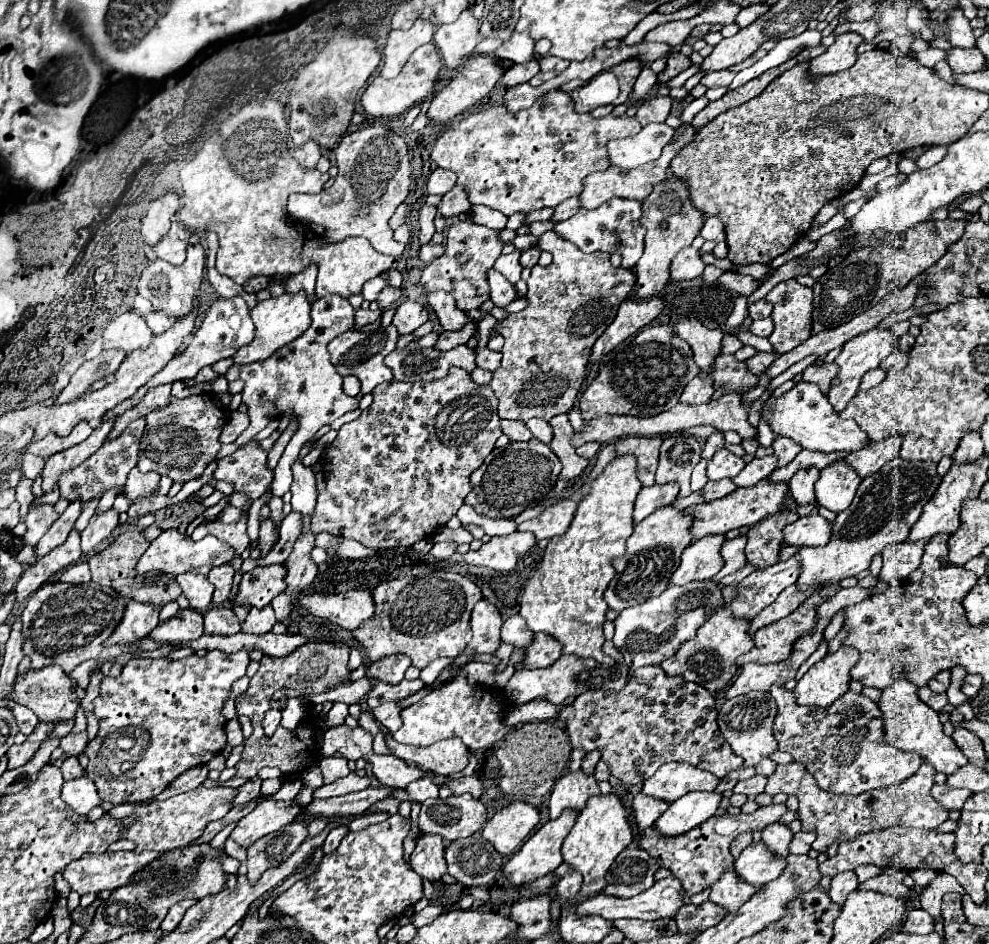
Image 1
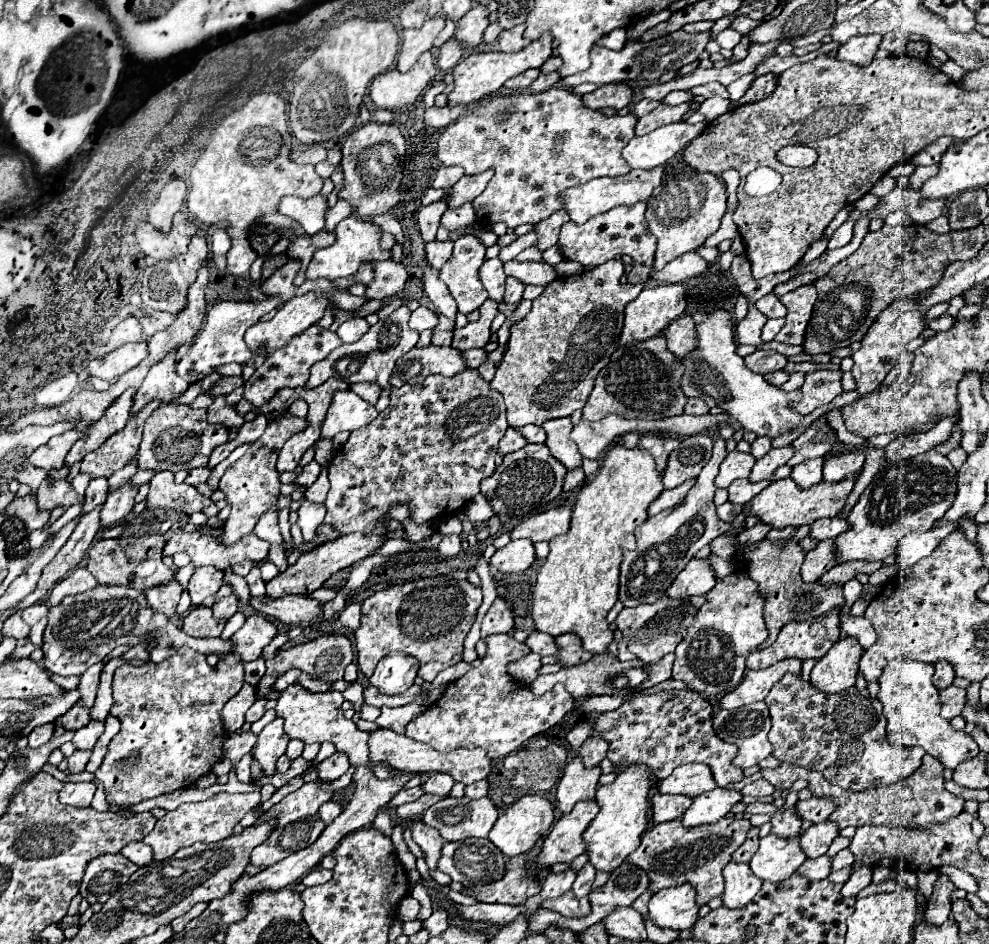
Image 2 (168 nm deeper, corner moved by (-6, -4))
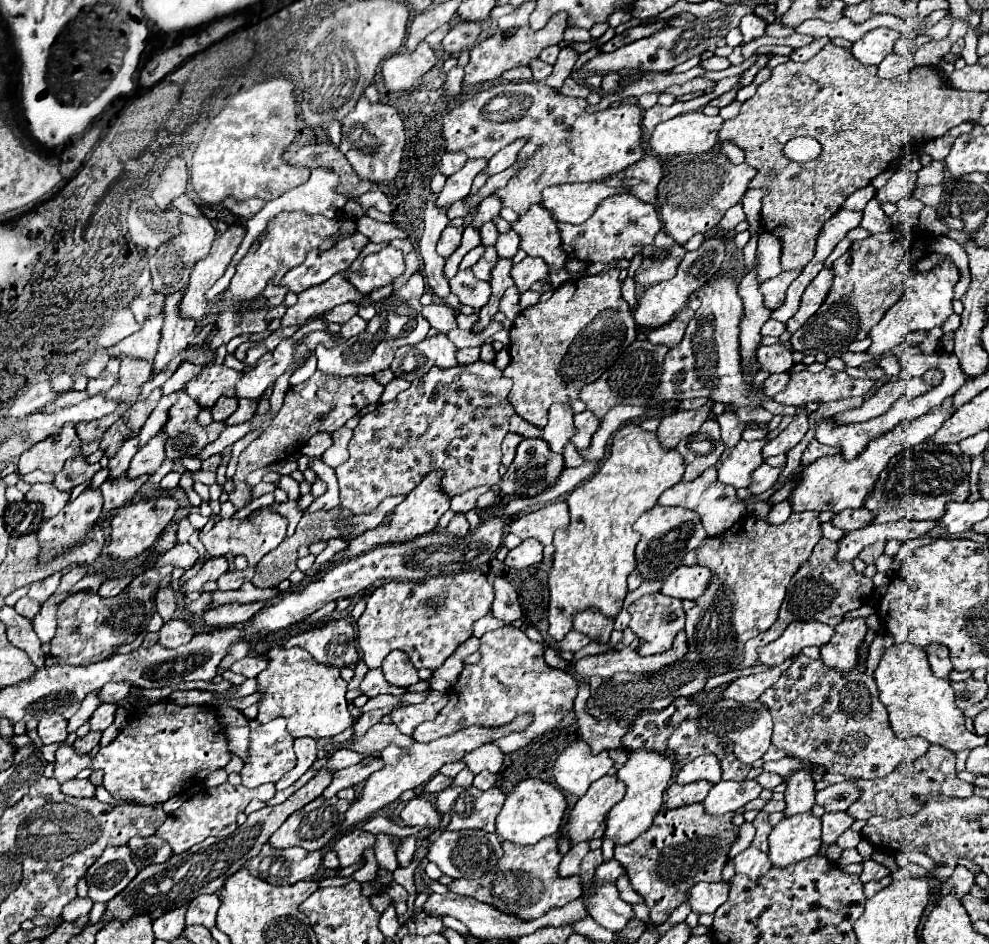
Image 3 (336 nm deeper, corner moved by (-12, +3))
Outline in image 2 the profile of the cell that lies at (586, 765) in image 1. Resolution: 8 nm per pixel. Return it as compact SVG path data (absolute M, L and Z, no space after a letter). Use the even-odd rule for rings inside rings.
M588 738L582 748L580 748L580 756L584 766L592 768L596 764L600 764L606 758L606 750L608 750L608 742L602 738Z

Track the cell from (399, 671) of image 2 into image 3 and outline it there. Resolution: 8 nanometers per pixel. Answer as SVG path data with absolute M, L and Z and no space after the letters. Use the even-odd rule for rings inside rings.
M392 651L382 663L382 671L386 681L398 687L410 687L420 681L418 671L414 669L410 657L402 651Z

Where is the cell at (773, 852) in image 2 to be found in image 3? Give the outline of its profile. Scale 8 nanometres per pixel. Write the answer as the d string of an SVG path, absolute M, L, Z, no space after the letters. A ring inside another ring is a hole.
M812 813L784 817L770 833L770 861L788 867L816 855L822 847L820 819Z

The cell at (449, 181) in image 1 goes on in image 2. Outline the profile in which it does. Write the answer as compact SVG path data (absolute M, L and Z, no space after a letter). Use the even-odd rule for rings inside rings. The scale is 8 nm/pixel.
M442 166L434 178L434 188L442 188L442 190L450 190L460 178L464 176L464 168L460 166Z

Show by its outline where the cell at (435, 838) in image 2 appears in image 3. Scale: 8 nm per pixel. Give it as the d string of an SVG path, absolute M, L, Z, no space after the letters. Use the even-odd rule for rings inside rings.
M412 799L406 803L406 807L402 809L402 821L404 825L418 825L418 827L436 827L440 823L440 815L436 809L432 809L432 805L426 799Z

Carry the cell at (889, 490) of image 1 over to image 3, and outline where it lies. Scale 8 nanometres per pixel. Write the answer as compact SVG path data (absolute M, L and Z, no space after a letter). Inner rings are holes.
M924 441L920 447L906 449L898 455L894 455L888 463L888 467L880 473L872 495L866 501L866 509L876 513L874 523L890 523L898 521L902 517L906 519L940 519L942 513L946 513L948 501L966 501L970 497L970 463L972 459L962 453L962 449L954 443L936 445L932 441Z

